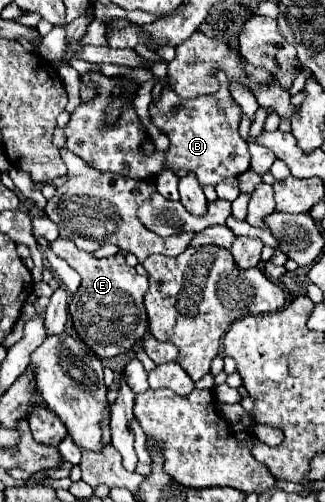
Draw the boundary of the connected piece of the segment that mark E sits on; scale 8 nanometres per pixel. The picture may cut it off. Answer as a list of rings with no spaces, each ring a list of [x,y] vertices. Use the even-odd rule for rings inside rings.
[[[56,238],[50,242],[50,250],[58,258],[64,258],[82,276],[82,284],[70,302],[70,314],[78,336],[94,350],[94,354],[104,360],[138,346],[148,328],[148,314],[144,310],[148,278],[140,276],[136,268],[130,268],[122,254],[96,258],[90,252],[78,250],[66,238]]]

